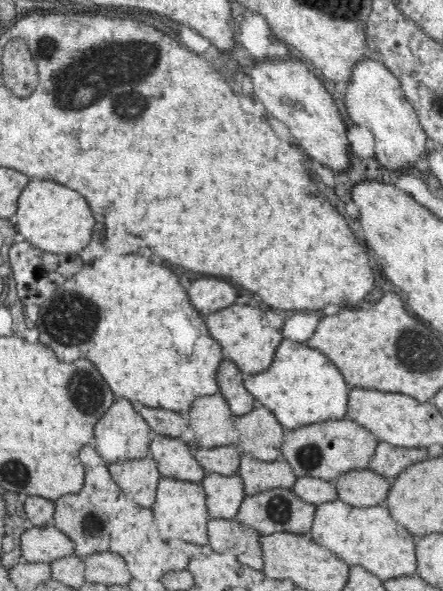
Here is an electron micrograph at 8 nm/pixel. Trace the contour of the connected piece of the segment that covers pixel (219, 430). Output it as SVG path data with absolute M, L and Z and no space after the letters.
M222 393L198 396L186 414L189 428L194 432L194 440L200 447L239 445L240 435L234 426L236 416L232 415Z

